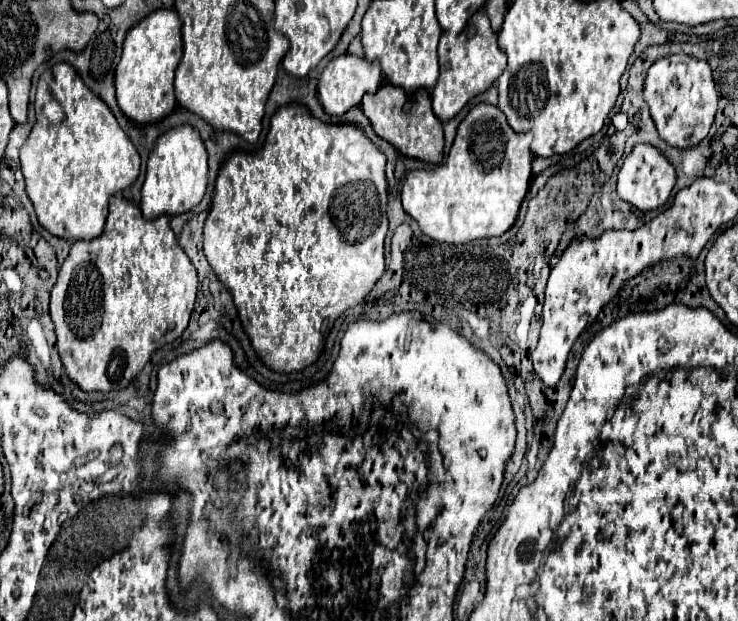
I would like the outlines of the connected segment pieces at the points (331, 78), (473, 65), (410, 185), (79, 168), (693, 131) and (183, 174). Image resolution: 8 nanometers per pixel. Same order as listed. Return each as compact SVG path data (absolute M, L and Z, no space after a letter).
M344 54L344 56L332 58L324 68L318 84L318 98L328 116L340 116L350 108L358 106L364 94L376 92L380 84L382 84L382 70L378 62L366 62L364 58L358 58L354 54Z
M478 10L470 18L466 28L458 32L458 36L442 32L438 56L440 56L440 78L432 90L432 108L434 114L444 122L456 116L462 110L462 106L476 94L486 92L506 68L506 54L500 52L496 44L496 34L492 32L490 20L484 10Z
M486 102L474 104L466 118L460 122L454 144L450 148L448 160L434 170L410 170L404 176L402 184L402 206L410 214L420 230L432 240L446 244L466 244L480 238L498 238L514 222L520 210L520 204L528 192L532 178L532 152L530 152L530 132L518 134L510 128L506 116Z
M66 62L42 72L34 106L36 124L20 148L20 170L38 222L70 242L94 240L104 232L108 198L138 178L140 156L106 102L92 96Z
M672 54L652 64L644 82L644 98L660 138L676 150L688 150L700 144L708 136L718 108L718 92L708 62L686 54Z
M188 124L176 126L164 132L156 140L148 156L140 210L148 220L158 218L162 214L174 216L174 214L188 212L202 200L206 192L206 180L208 180L208 154L200 140L198 130L194 130Z

